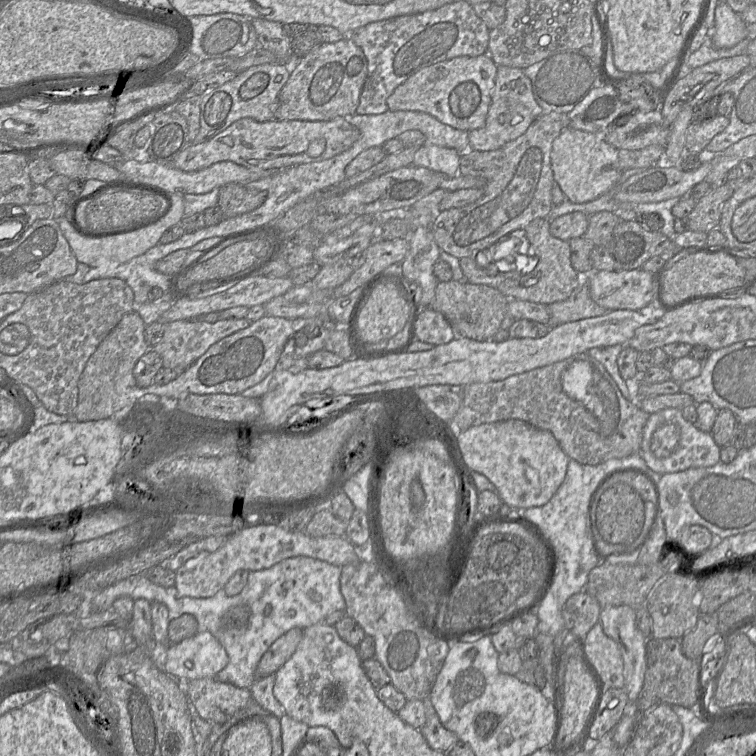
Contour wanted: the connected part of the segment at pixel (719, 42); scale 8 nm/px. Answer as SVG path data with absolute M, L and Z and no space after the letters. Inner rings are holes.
M718 2L715 8L715 24L711 31L713 44L718 48L731 48L746 39L747 24L741 15L726 3Z

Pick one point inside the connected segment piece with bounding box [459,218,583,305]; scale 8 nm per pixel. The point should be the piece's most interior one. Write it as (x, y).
(553, 279)

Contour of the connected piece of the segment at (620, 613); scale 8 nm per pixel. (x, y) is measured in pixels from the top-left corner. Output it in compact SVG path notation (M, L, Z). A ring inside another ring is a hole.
M628 605L604 606L599 623L604 633L618 645L624 664L624 690L633 703L643 687L647 637L635 622L635 609Z

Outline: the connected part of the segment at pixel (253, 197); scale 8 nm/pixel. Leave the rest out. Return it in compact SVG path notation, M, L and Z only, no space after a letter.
M229 183L219 188L217 206L224 218L231 218L256 209L266 197L266 191L248 190L244 185Z

